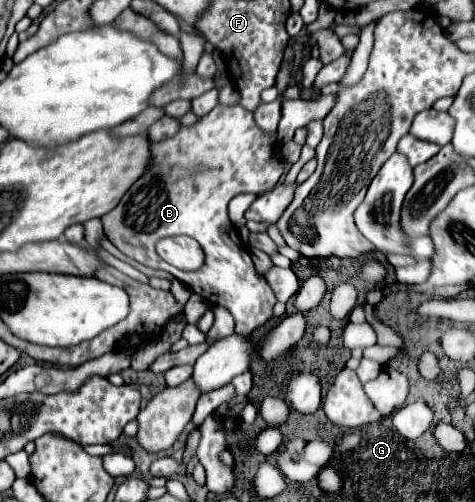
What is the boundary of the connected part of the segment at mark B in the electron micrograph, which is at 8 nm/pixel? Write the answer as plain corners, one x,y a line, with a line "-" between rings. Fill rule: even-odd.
223,104
215,106
213,112
199,118
195,124
181,126
173,138
151,144
151,158
149,158
145,172
125,192
117,208
113,208
109,214
101,218
105,236
129,258
135,258
137,262
145,266
159,268
159,270
173,274
179,282
189,286
193,292
207,298
207,302
227,308
235,318
235,334
245,334
245,336
251,334
255,328
259,328
271,318
271,308
275,304
275,298
265,278
259,278
255,274
251,254
245,252
243,242
235,236
237,230
229,220
227,204
237,194
243,194
243,192
263,194
267,192
267,188
277,186
283,174
283,164
273,160
273,154
277,152
277,148
279,144
275,140
275,134
269,136
261,132
253,120
253,114
249,114
241,106
223,106
-
177,234
187,234
201,244
205,252
205,264
201,266
201,270
197,272
175,270
171,268
171,264
161,260
159,254
155,252
155,244
161,238
177,236

